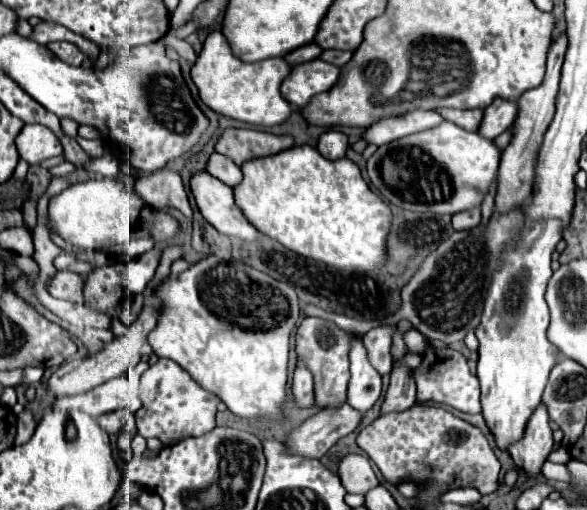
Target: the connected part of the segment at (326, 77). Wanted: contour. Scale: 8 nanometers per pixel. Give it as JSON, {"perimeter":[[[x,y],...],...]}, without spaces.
{"perimeter":[[[322,59],[296,65],[292,73],[284,79],[280,91],[286,101],[296,107],[306,107],[310,99],[318,93],[324,93],[334,87],[340,77],[340,69]]]}

